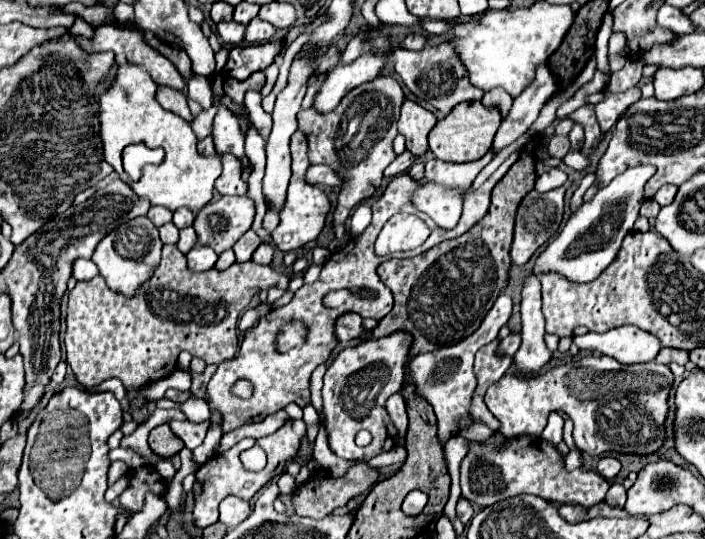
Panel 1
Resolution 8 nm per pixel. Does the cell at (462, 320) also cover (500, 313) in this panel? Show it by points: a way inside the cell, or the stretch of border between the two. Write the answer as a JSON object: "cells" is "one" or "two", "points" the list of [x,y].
{"cells":"two","points":[[463,340],[478,330],[484,317],[492,309],[492,305],[494,305],[500,294]]}

